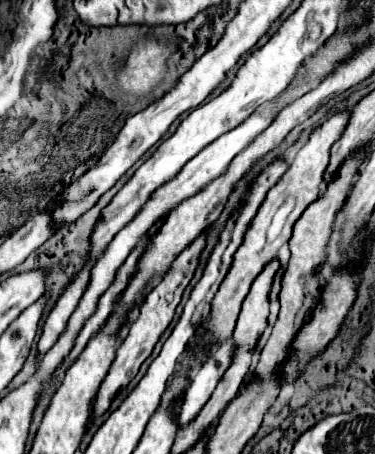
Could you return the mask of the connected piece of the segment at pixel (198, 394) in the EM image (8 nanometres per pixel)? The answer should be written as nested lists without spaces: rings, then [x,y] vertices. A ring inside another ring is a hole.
[[[226,340],[216,354],[192,376],[192,384],[182,400],[180,406],[180,416],[178,416],[178,428],[184,428],[186,424],[190,424],[190,420],[194,420],[194,416],[198,416],[198,412],[204,408],[204,404],[210,400],[218,380],[222,378],[222,374],[226,372],[226,368],[230,366],[230,356],[234,354],[232,342]]]

